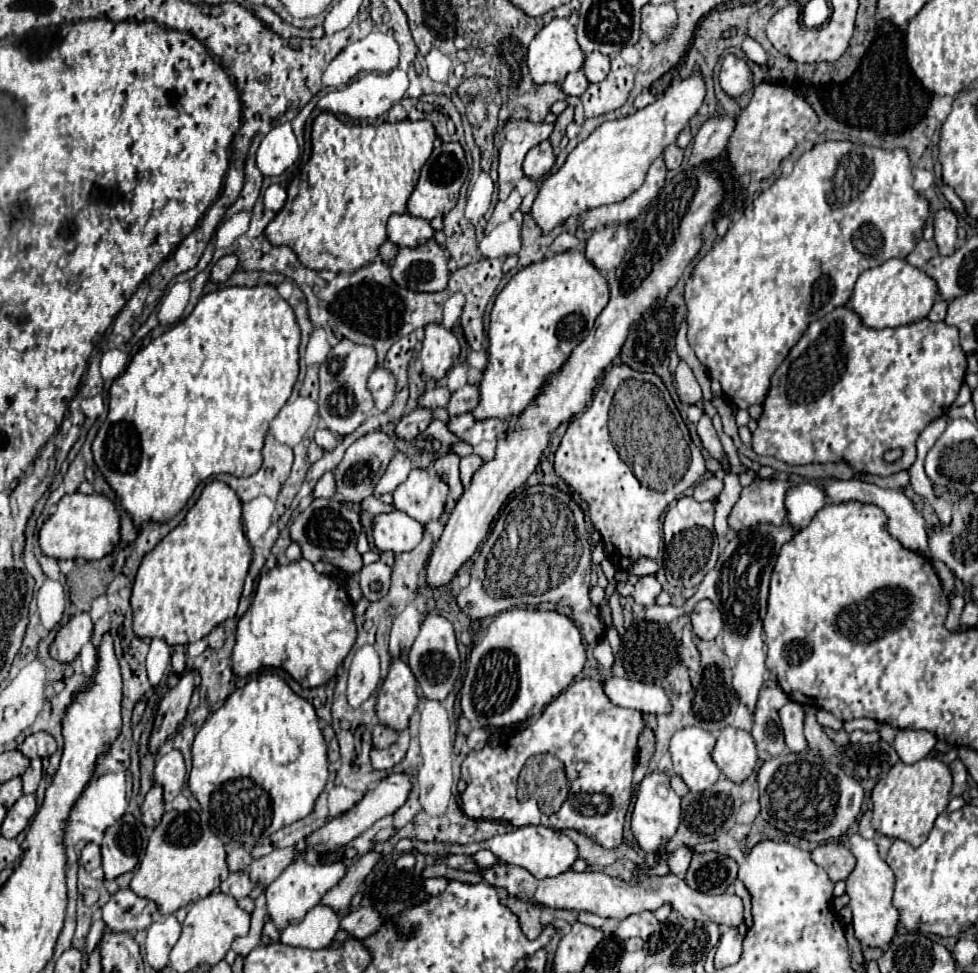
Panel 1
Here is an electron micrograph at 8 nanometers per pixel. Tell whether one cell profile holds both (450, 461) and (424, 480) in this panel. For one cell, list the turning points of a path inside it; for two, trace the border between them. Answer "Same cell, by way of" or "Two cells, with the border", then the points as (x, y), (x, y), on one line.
Two cells, with the border (431, 468), (432, 472), (440, 475), (443, 481), (449, 485), (449, 496), (445, 505), (445, 512), (440, 521)

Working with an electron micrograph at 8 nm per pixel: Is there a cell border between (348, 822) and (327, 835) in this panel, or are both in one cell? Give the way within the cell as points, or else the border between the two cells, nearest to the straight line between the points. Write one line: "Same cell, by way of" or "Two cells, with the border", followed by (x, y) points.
Same cell, by way of (335, 828)

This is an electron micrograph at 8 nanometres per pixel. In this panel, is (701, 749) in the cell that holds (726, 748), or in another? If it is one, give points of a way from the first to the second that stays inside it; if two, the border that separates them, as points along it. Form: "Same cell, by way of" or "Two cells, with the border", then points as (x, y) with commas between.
Two cells, with the border (716, 736), (717, 742), (712, 752), (712, 758), (713, 761), (715, 761), (715, 763), (719, 766), (719, 769), (722, 771), (722, 774)

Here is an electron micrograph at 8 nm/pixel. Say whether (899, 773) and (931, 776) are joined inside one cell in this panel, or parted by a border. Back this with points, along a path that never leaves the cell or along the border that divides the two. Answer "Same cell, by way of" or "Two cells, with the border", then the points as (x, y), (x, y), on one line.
Same cell, by way of (910, 789)

